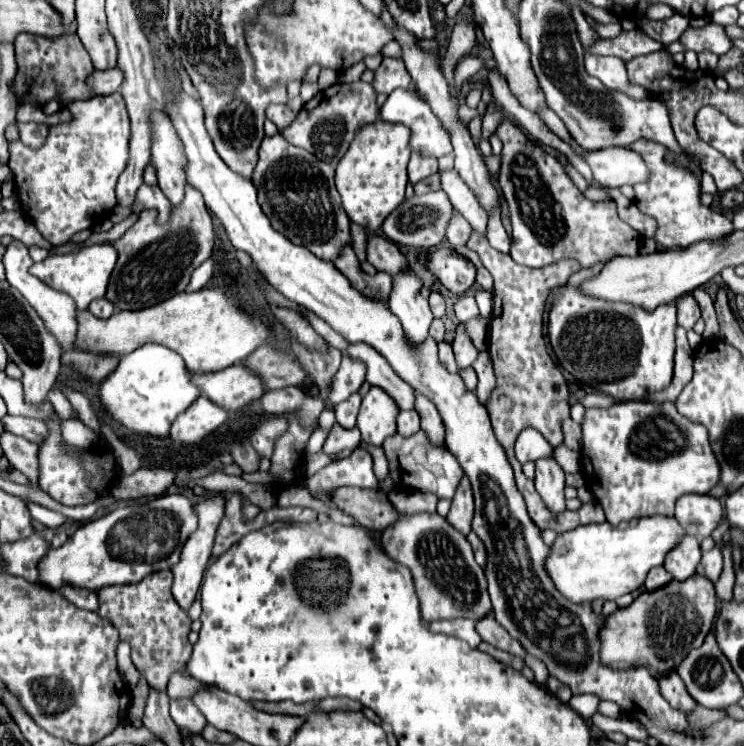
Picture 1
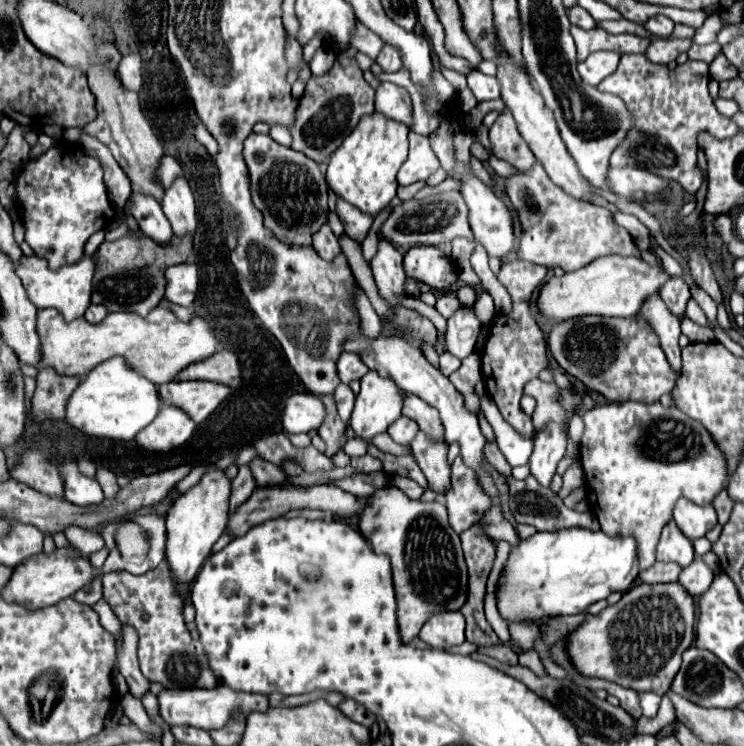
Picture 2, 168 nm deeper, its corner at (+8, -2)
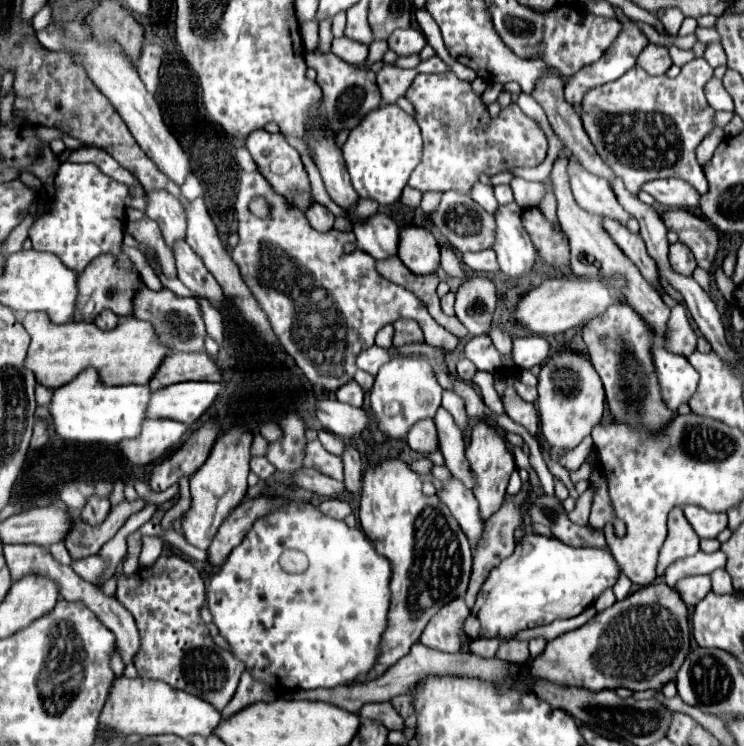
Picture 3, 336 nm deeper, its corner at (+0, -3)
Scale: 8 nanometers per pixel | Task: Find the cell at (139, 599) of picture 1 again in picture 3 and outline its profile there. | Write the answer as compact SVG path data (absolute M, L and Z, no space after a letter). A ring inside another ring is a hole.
M160 556L154 566L140 568L134 576L120 576L116 598L132 612L138 624L140 648L134 656L138 674L200 696L222 712L222 708L232 700L246 666L240 664L232 652L220 646L216 650L216 644L200 618L200 608L206 598L200 572L180 556Z

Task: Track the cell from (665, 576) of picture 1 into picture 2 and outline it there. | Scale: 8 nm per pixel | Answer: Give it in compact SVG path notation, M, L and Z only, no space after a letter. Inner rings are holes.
M654 563L652 567L644 569L640 573L640 581L642 583L648 583L648 585L654 585L654 583L674 583L678 579L678 573L680 573L680 567L676 567L676 563Z

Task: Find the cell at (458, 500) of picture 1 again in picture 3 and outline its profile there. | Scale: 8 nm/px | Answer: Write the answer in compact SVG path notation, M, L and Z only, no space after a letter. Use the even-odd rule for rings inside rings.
M480 420L472 426L472 434L470 434L470 442L466 446L466 456L470 460L472 472L476 476L476 488L474 488L474 496L480 502L480 516L484 520L488 520L502 504L504 494L506 494L506 486L510 480L510 474L514 470L514 456L512 450L508 448L506 438L500 434L498 428L486 424L486 420Z

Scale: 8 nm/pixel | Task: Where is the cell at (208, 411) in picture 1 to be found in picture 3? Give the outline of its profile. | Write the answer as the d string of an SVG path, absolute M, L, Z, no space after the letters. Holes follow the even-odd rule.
M144 420L140 436L132 440L120 440L118 448L128 462L144 466L176 448L184 440L184 434L186 426L176 420Z

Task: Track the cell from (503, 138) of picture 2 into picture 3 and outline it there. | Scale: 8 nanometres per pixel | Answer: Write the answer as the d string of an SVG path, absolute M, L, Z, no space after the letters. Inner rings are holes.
M454 72L416 74L416 80L404 94L414 106L414 118L422 130L424 156L412 172L408 186L420 192L472 192L480 174L494 176L514 168L532 168L546 158L548 142L540 126L528 118L518 104L500 110L498 118L488 114L488 108L470 82L460 80Z

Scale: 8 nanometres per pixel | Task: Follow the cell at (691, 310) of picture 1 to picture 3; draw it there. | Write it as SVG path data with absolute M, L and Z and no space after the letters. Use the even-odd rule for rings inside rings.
M674 242L670 244L670 264L676 272L684 274L684 276L692 276L694 268L696 268L696 260L694 254L690 252L690 248L686 248L686 244L682 242Z

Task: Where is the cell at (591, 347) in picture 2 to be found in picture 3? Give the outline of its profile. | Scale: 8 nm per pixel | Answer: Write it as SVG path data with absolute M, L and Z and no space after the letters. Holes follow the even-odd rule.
M654 346L654 364L656 374L662 386L662 398L668 408L676 410L680 404L686 404L698 386L698 372L684 356L670 354L664 348Z

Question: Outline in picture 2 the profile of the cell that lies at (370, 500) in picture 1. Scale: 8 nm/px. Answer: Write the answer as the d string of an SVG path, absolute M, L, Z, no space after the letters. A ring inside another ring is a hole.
M288 483L266 485L266 487L256 487L254 493L250 495L250 499L242 507L238 507L236 515L230 515L228 529L236 537L240 537L248 529L252 529L254 525L264 523L268 519L282 517L284 513L288 513L292 509L322 509L322 511L334 513L340 519L352 519L352 517L358 517L364 511L366 505L368 505L366 501L360 501L352 493L346 493L346 491L342 491L340 487L334 487L334 485L312 485L312 487L294 487L294 485L288 485Z

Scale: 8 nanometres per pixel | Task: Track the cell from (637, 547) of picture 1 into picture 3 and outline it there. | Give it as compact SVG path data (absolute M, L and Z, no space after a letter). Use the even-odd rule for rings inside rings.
M526 534L512 556L502 560L486 578L482 590L476 596L476 604L470 616L464 620L464 632L468 638L514 638L518 632L550 624L558 618L572 618L586 610L604 588L614 586L620 566L608 548L574 548L558 538L548 538L540 534Z

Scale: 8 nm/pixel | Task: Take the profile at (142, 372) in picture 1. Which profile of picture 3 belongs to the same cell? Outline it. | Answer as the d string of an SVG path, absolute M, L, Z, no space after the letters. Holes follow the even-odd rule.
M86 368L84 372L80 372L74 380L70 380L68 384L60 386L54 390L50 404L46 406L50 410L56 434L62 440L68 442L80 442L80 444L116 444L120 440L126 438L136 438L140 434L140 424L146 418L146 406L150 400L150 388L148 386L136 386L136 384L128 384L128 386L104 386L100 384L100 378L96 376L94 368Z

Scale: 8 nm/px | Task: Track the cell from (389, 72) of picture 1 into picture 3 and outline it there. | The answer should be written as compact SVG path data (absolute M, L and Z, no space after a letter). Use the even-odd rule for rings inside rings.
M400 28L392 32L388 44L398 56L410 56L418 54L426 46L426 36L418 28Z

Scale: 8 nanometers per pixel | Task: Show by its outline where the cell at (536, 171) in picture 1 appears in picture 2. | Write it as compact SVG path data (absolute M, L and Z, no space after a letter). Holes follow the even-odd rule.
M536 161L530 169L508 177L506 193L522 225L522 237L516 247L516 257L522 261L538 263L550 269L560 267L564 271L576 271L588 265L592 259L604 255L640 257L632 235L612 219L608 209L580 201L562 187L554 185L540 161Z

